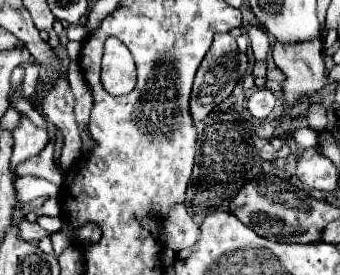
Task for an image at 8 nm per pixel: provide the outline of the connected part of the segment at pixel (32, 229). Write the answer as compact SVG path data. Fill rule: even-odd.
M22 219L22 221L18 223L18 237L20 237L20 239L38 241L38 239L44 237L44 235L50 235L50 233L46 233L44 229L40 229L36 223L30 223L30 221L26 221L26 219Z

